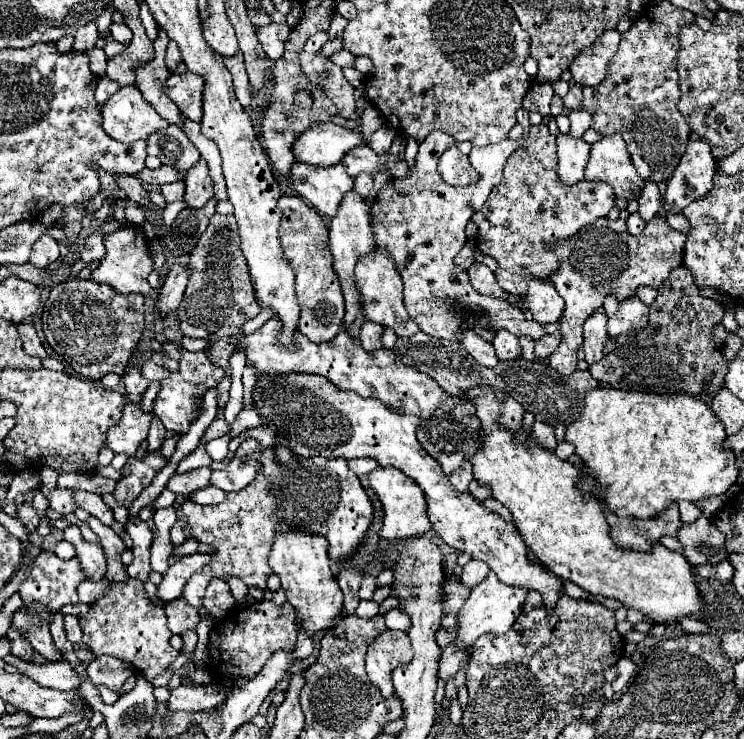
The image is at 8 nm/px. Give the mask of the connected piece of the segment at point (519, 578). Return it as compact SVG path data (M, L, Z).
M286 374L274 380L262 380L254 388L254 408L268 418L280 434L286 436L290 448L294 454L302 458L312 458L312 456L324 456L324 458L376 458L380 466L392 466L402 470L408 478L412 478L424 492L426 498L426 516L432 522L432 530L454 550L458 552L468 552L472 558L478 558L486 562L496 576L508 584L508 586L522 586L528 590L536 590L542 594L544 602L548 608L552 608L558 600L558 594L562 590L562 580L554 574L548 574L542 566L534 566L526 558L526 544L522 536L518 534L514 524L506 524L498 514L488 512L482 502L472 498L472 494L458 492L450 482L448 476L440 470L440 464L432 460L426 450L418 444L416 440L416 426L420 424L418 418L410 414L396 414L390 412L386 406L382 406L378 400L372 398L362 398L356 392L342 392L340 388L332 386L332 382L324 376L314 376L314 374Z

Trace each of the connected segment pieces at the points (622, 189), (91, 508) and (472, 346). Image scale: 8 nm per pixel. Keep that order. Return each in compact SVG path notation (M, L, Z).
M620 134L604 136L592 144L584 178L608 182L614 188L616 198L624 200L638 198L644 188L644 180L638 176Z
M72 490L72 498L76 498L76 504L78 508L86 510L88 514L96 516L98 520L102 520L106 526L110 526L110 522L114 520L112 516L112 510L102 502L102 498L98 494L92 494L92 492L84 492L84 490Z
M464 332L464 338L460 340L462 344L464 344L464 348L466 348L466 352L478 362L478 364L482 364L482 366L486 366L486 368L494 368L500 360L496 358L496 352L494 352L494 346L492 344L488 344L488 342L484 342L476 332Z

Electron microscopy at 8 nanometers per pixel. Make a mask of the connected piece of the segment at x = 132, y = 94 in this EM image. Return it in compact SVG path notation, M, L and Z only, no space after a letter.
M122 86L102 108L102 128L118 142L146 140L154 130L168 128L168 122L156 114L134 86Z

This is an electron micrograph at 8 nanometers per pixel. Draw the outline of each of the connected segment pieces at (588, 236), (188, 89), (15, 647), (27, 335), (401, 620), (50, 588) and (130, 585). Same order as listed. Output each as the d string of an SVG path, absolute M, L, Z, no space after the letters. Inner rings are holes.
M608 216L598 218L592 226L580 230L564 242L552 242L548 248L558 258L558 270L550 274L552 286L564 298L564 314L558 320L558 332L562 336L560 346L550 356L550 366L560 374L572 374L576 370L576 352L582 344L582 324L602 306L602 300L608 294L614 294L620 302L632 298L640 286L658 288L670 274L672 268L682 264L686 236L670 228L666 218L652 218L646 222L642 234L632 236L626 230L622 218L610 220Z
M192 72L184 74L170 74L166 82L166 94L168 98L180 108L180 112L200 122L202 118L202 92L204 92L204 78Z
M8 630L6 634L12 642L12 654L26 660L26 662L46 662L46 658L42 658L40 654L36 654L36 650L32 650L32 646L28 646L28 640L22 638L22 634L16 634L16 630Z
M18 324L18 332L22 336L24 350L26 350L28 356L38 356L40 360L48 358L48 352L44 350L44 346L42 346L42 342L40 342L34 326L30 326L30 324Z
M396 608L388 610L384 614L384 620L386 620L388 628L396 628L396 630L404 630L404 632L408 632L408 628L410 628L410 618L404 612L396 610Z
M40 552L40 556L34 562L32 574L24 580L24 584L20 586L20 596L24 606L32 606L34 602L44 604L50 612L58 612L64 604L80 604L78 600L78 584L88 580L88 576L84 574L84 568L80 566L80 562L76 562L76 558L72 560L60 560L54 552Z
M136 578L112 586L112 592L90 604L88 614L79 622L83 632L82 642L94 654L112 654L130 662L136 670L144 672L148 682L162 674L178 656L178 650L170 646L172 632L168 630L164 610L150 602L144 584Z

